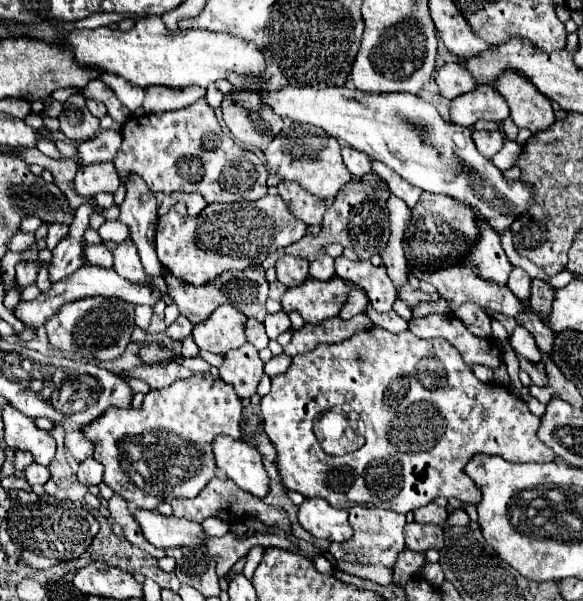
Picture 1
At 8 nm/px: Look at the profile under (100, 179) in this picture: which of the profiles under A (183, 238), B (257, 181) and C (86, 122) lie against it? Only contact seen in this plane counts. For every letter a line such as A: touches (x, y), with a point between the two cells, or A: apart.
A: apart
B: touches (117, 171)
C: apart

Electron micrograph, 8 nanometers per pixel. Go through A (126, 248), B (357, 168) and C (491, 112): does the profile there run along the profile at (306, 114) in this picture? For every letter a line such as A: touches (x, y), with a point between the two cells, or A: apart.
A: apart
B: touches (358, 150)
C: touches (460, 125)

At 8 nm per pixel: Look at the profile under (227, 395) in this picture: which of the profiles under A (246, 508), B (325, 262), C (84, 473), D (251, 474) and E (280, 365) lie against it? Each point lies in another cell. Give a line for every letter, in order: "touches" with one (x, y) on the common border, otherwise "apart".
A: touches (195, 495)
B: apart
C: touches (102, 466)
D: touches (213, 451)
E: apart

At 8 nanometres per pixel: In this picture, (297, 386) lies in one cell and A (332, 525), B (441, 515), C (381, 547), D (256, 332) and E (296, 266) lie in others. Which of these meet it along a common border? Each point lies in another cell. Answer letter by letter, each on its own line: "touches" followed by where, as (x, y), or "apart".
A: touches (327, 502)
B: touches (422, 506)
C: touches (378, 506)
D: apart
E: apart

